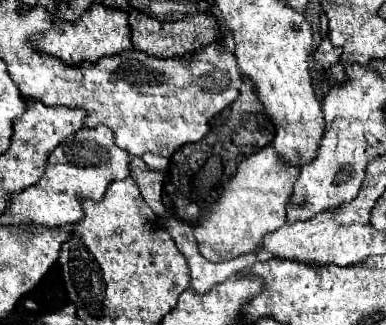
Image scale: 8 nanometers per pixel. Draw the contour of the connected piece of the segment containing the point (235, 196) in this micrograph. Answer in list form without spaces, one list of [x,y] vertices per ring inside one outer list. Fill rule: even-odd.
[[[272,146],[244,158],[234,176],[224,184],[218,200],[194,226],[194,238],[200,254],[210,262],[224,262],[240,254],[262,250],[262,236],[274,232],[286,222],[286,204],[292,196],[298,172],[298,168],[282,164]]]

